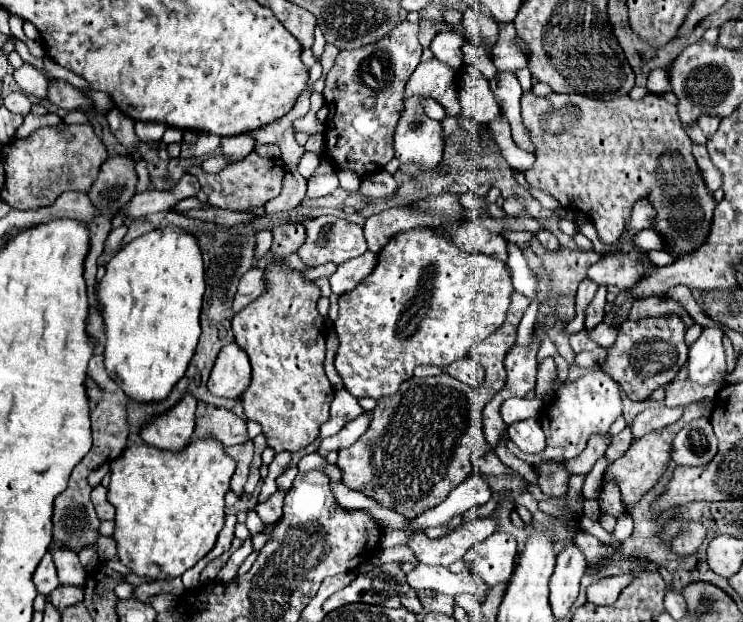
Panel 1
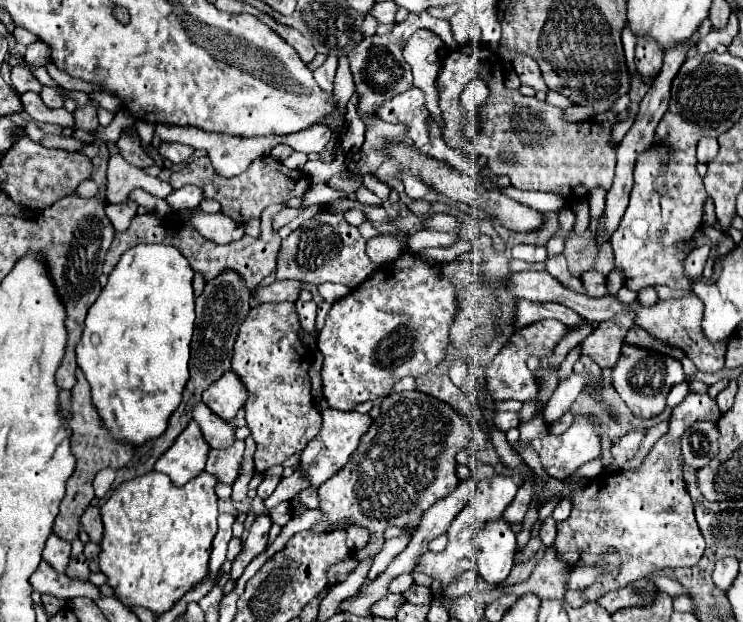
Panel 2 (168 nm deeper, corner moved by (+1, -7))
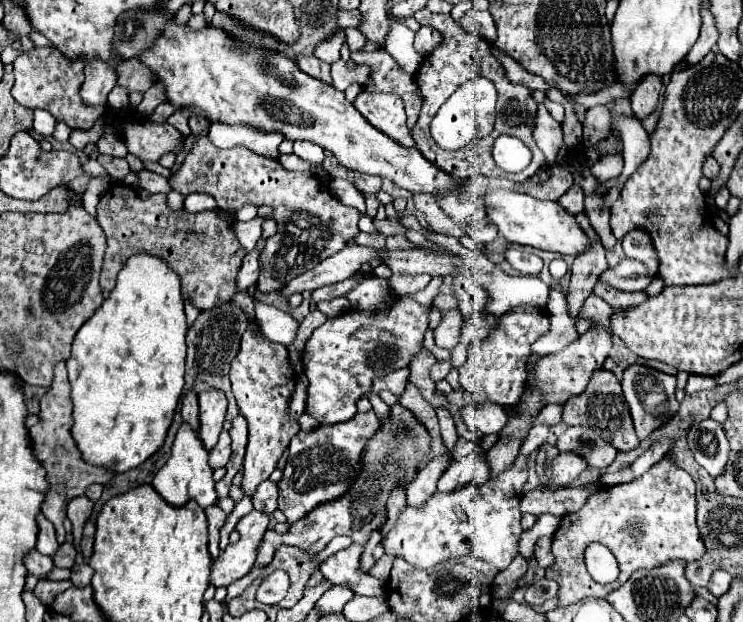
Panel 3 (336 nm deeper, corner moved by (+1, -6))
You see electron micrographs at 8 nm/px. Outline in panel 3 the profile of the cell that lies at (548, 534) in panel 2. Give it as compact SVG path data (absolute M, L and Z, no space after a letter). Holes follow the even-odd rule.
M540 537L536 541L534 553L536 553L536 559L538 559L538 565L540 567L548 567L554 561L552 559L552 553L550 553L550 545L552 545L552 537Z

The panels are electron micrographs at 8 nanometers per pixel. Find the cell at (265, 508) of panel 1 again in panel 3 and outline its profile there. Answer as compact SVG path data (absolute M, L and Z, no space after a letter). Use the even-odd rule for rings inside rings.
M252 509L248 515L244 515L236 525L240 541L236 545L228 545L226 551L220 553L218 559L214 559L210 583L216 587L228 587L232 581L244 577L256 563L258 547L262 543L266 529L266 513L256 513L256 509Z

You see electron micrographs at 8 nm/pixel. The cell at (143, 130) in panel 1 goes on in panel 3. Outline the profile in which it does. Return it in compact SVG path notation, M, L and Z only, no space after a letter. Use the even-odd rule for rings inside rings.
M294 141L294 153L306 159L312 167L322 167L324 163L324 149L312 141Z

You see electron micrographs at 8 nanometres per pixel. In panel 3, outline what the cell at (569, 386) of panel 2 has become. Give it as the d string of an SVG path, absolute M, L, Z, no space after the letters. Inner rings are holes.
M534 425L526 435L520 455L510 471L500 473L500 477L486 481L484 485L466 485L454 493L434 493L422 509L406 507L394 529L384 537L386 553L404 557L410 565L418 569L432 567L444 557L472 555L480 561L494 565L498 571L506 569L518 553L518 539L522 533L518 509L522 497L522 485L526 483L526 455L536 451L542 443L548 441L550 427Z

